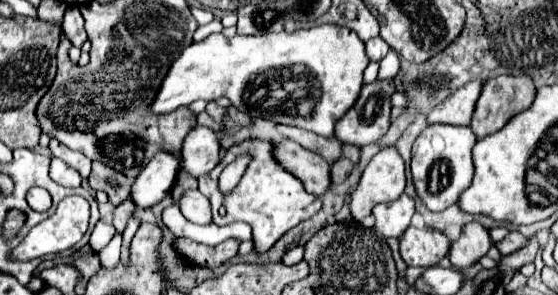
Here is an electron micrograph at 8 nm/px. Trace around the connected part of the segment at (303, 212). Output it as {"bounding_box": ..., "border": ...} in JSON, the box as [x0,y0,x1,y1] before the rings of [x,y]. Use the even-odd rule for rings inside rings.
{"bounding_box":[199,139,321,253],"border":[[[247,139],[247,141],[239,143],[239,145],[229,147],[225,151],[221,163],[211,173],[205,173],[203,177],[199,177],[199,191],[211,201],[211,205],[213,205],[213,221],[217,225],[245,221],[245,223],[249,223],[253,227],[253,243],[255,243],[255,249],[259,253],[265,253],[267,249],[271,249],[273,243],[283,233],[287,233],[291,227],[299,225],[301,221],[309,219],[311,215],[315,215],[321,209],[321,199],[307,193],[303,183],[275,161],[275,157],[273,157],[273,141],[261,141],[261,139]],[[241,153],[253,153],[255,157],[253,157],[251,165],[247,167],[245,175],[241,177],[239,185],[231,193],[225,195],[225,193],[219,191],[219,183],[217,183],[219,175]],[[219,207],[227,209],[225,217],[221,217],[217,213]]]}

